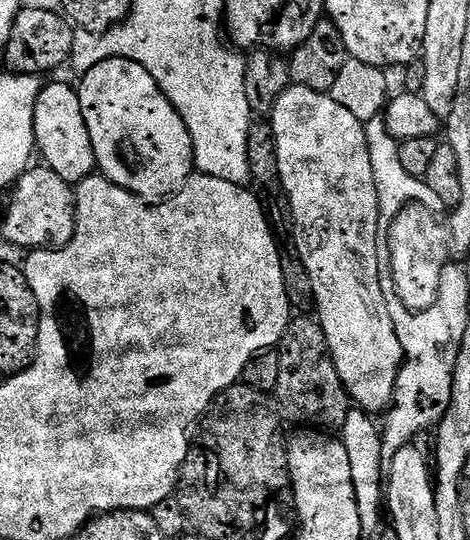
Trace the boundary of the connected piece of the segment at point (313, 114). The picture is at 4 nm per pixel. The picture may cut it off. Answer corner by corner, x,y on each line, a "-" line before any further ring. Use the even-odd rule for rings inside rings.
294,84
280,94
273,112
268,117
268,123
274,131
276,142
276,158
278,159
278,179
281,191
286,191
286,200
290,203
290,216
294,219
294,244
293,247
300,254
304,262
304,270
308,270
308,278
312,278
312,290
316,305
316,319
321,324
324,334
328,338
328,346
332,358
336,362
336,370
346,387
346,393
351,401
363,412
382,414
389,409
394,399
394,387
399,370
402,369
403,355
400,338
396,338
396,326
388,314
388,302
384,302
384,290
380,290
380,262
376,254
376,242
380,235
378,231
378,195
376,194
376,178
372,174
372,158
368,154
368,142
363,121
358,120
349,110
344,110
340,102
336,102
329,94
308,90
304,86

